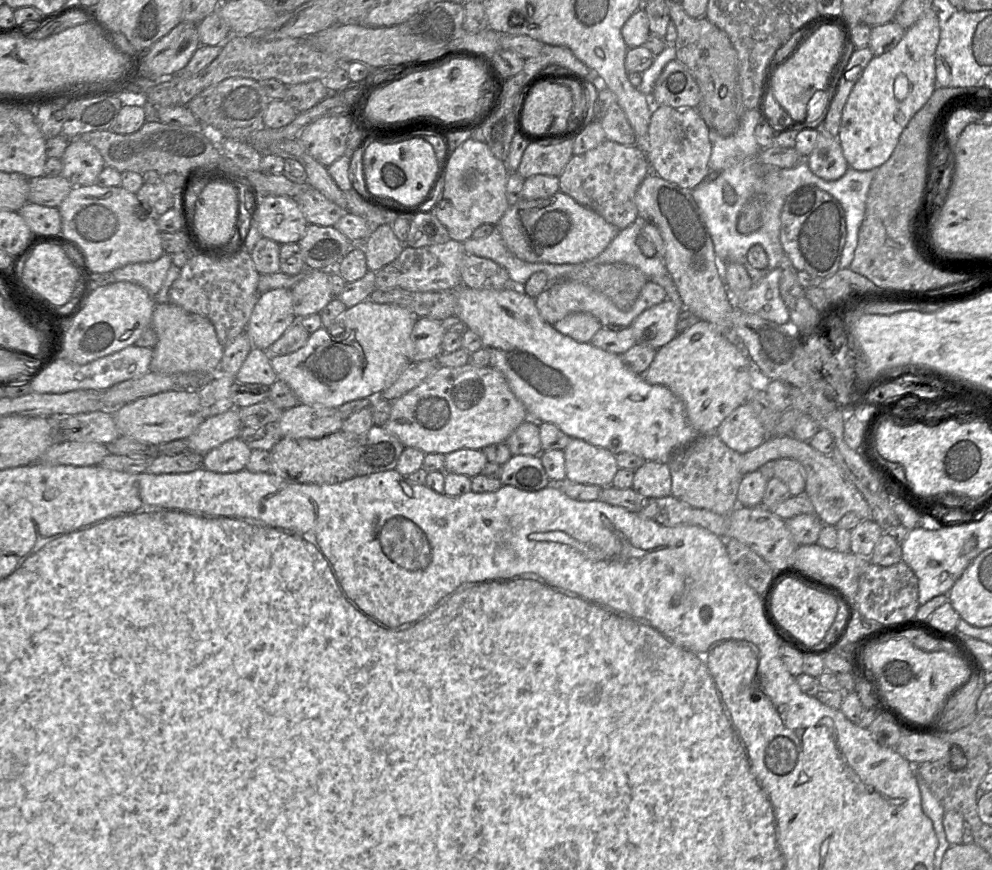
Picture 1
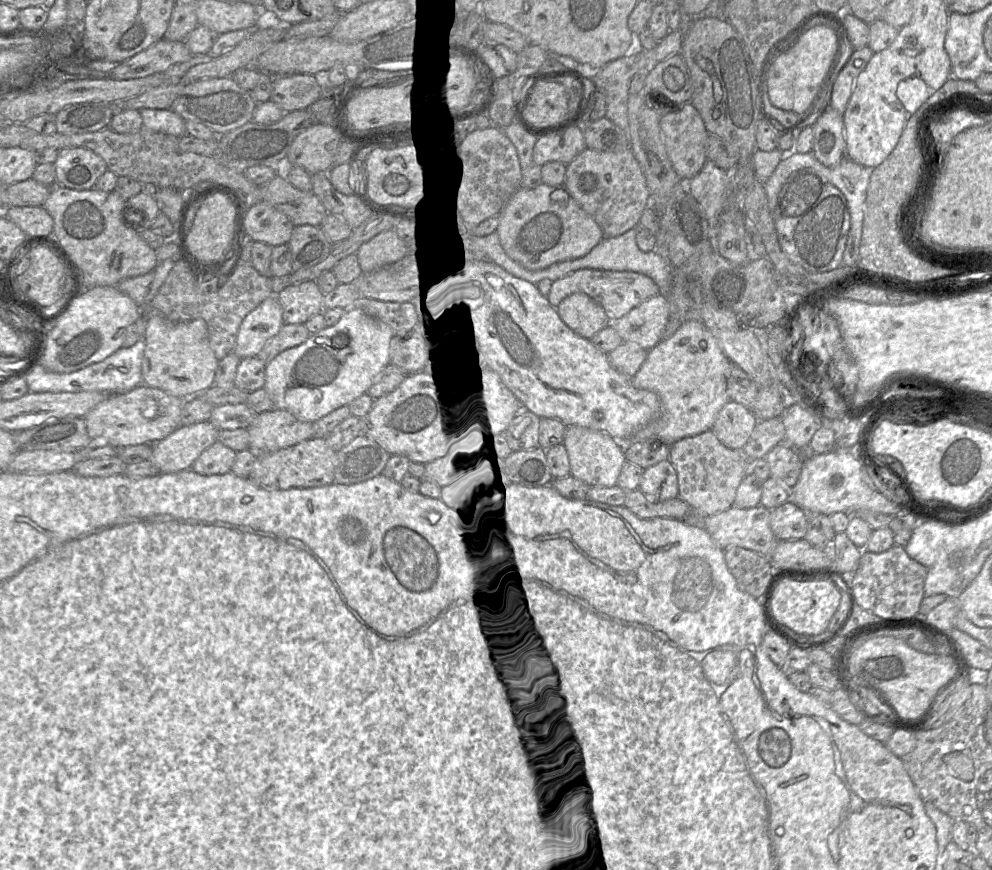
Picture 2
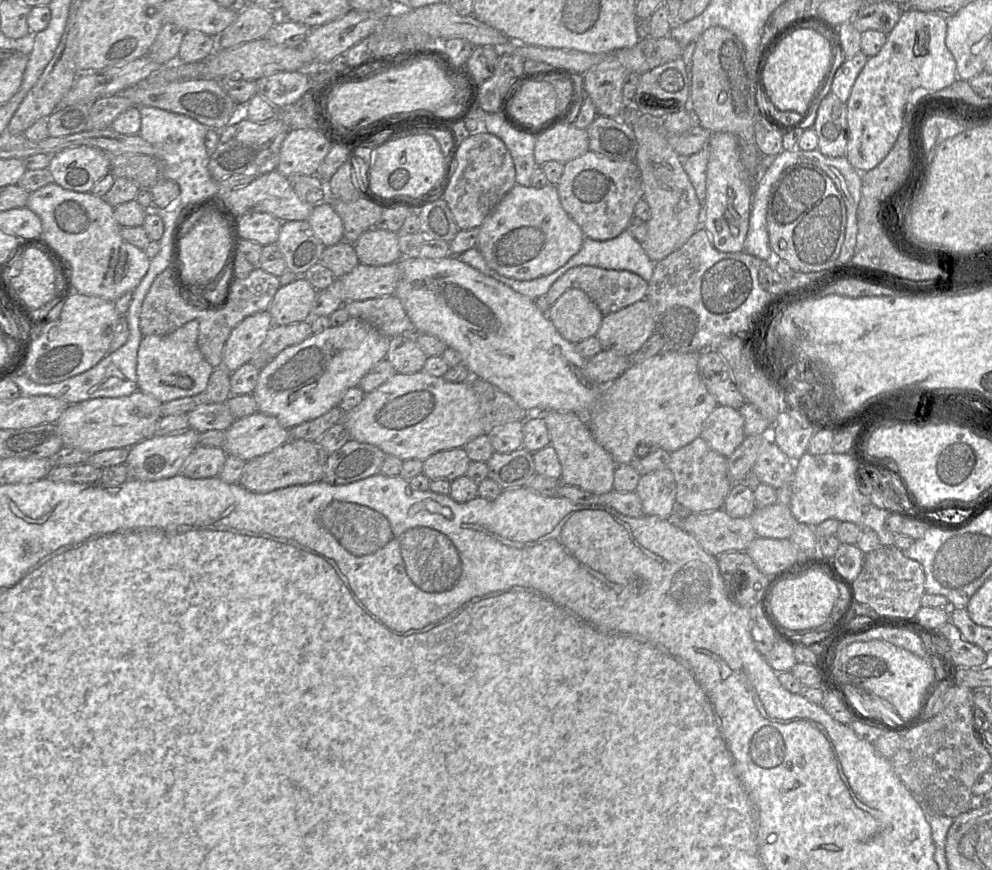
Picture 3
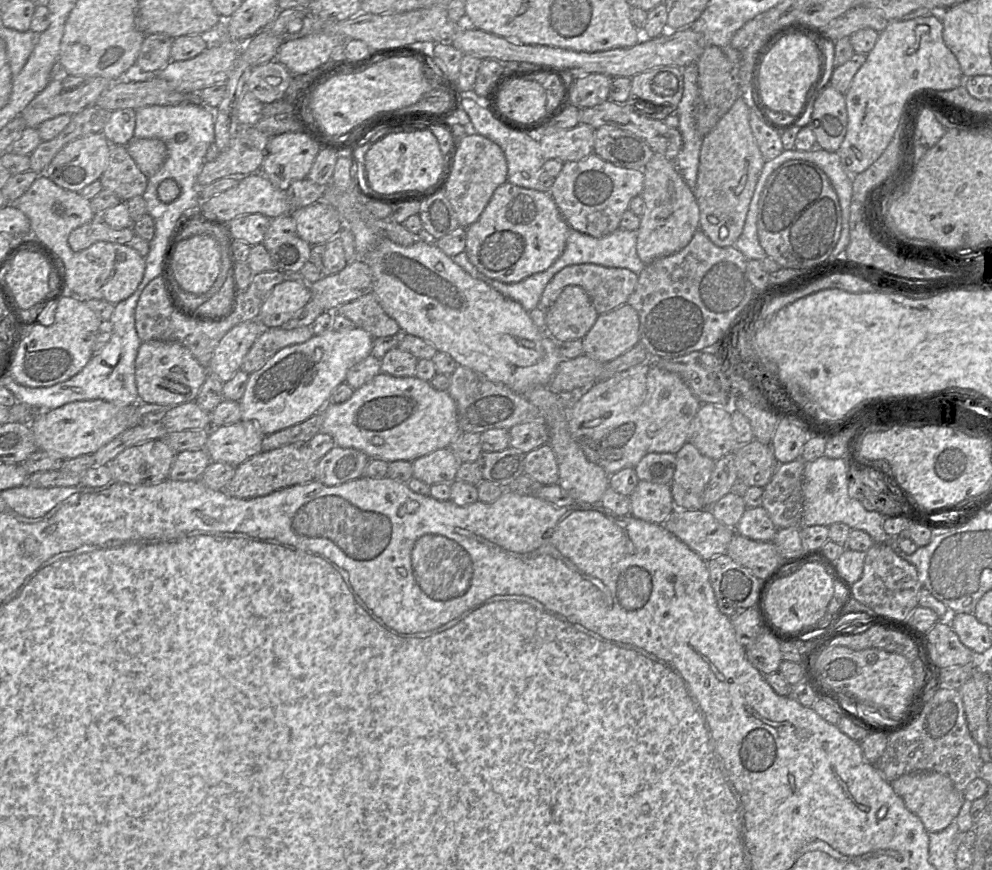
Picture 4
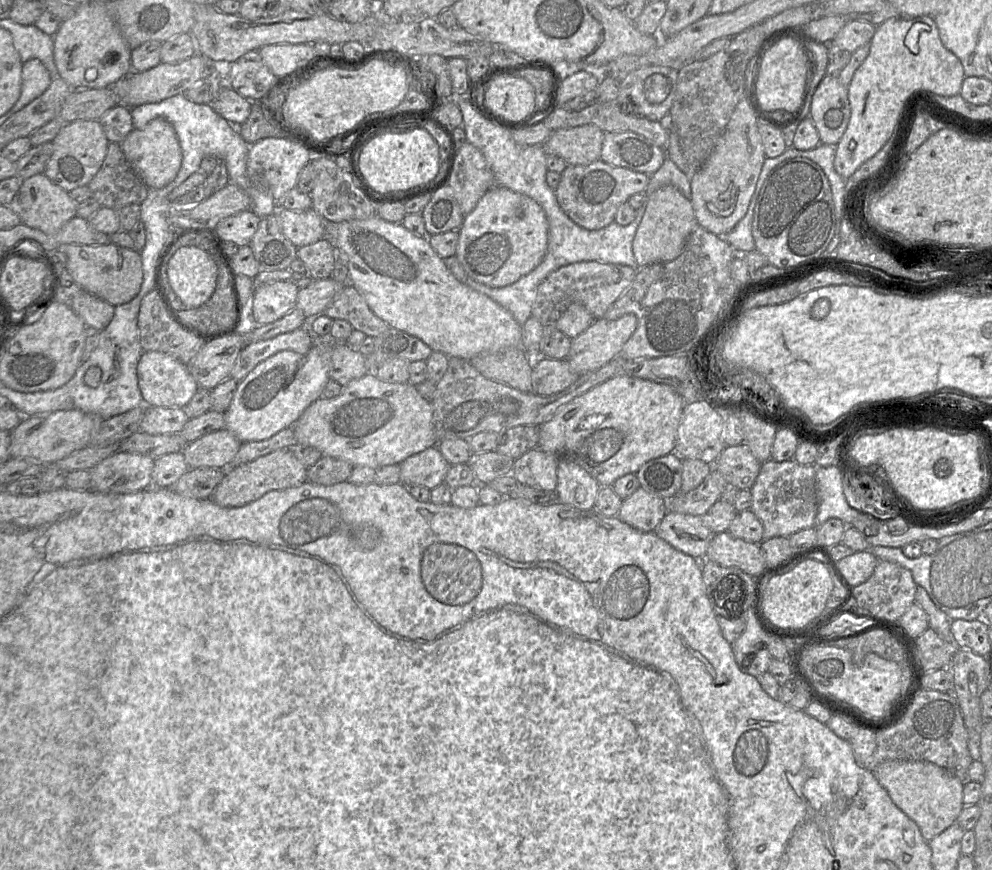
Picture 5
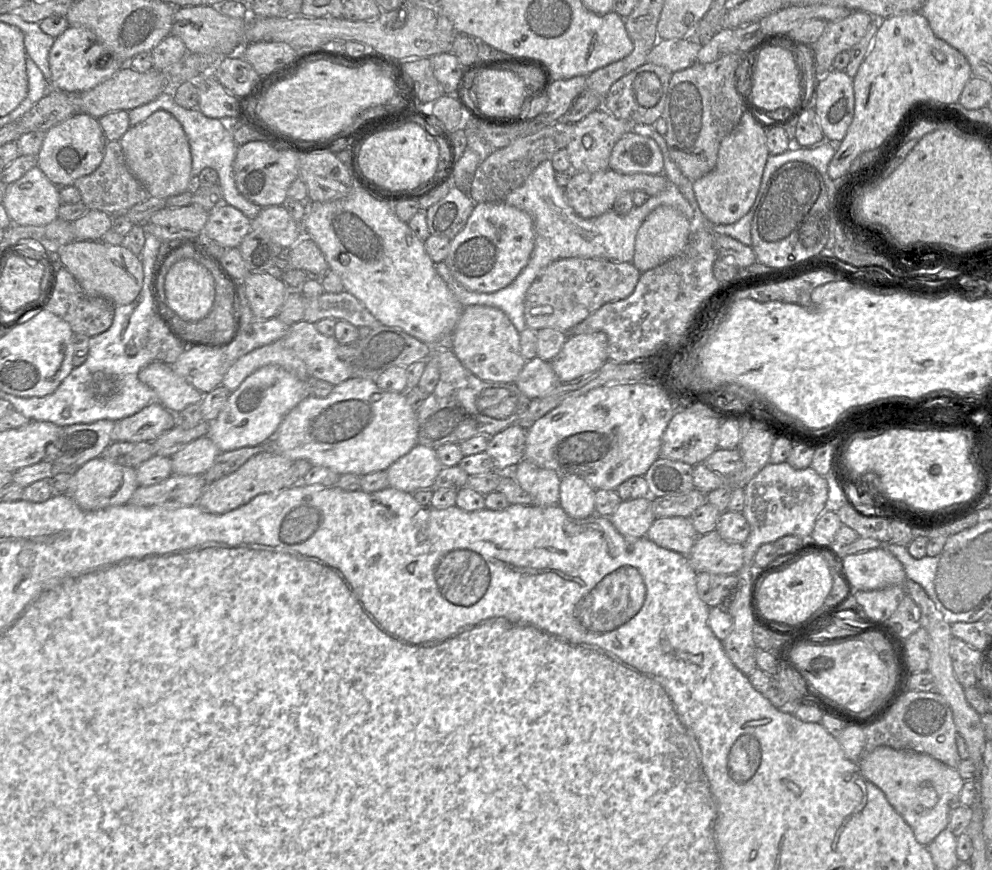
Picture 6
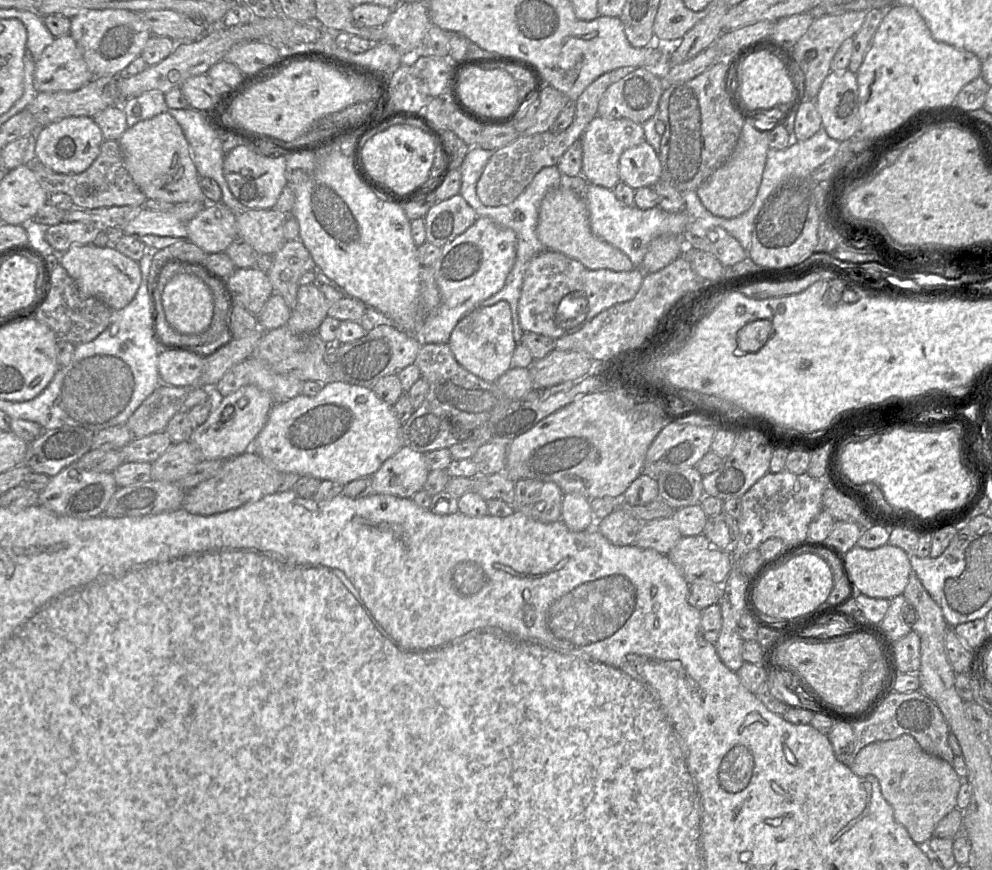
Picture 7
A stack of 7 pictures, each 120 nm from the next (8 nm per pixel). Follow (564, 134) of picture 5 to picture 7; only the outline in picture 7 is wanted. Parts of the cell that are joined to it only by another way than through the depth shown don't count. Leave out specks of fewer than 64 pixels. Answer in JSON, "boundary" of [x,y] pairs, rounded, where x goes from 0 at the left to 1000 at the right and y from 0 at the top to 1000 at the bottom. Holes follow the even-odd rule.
{"boundary":[[[602,132],[591,146],[585,162],[588,171],[586,200],[594,210],[618,217],[625,209],[624,183],[628,175],[651,161],[647,143],[631,136],[611,137]]]}

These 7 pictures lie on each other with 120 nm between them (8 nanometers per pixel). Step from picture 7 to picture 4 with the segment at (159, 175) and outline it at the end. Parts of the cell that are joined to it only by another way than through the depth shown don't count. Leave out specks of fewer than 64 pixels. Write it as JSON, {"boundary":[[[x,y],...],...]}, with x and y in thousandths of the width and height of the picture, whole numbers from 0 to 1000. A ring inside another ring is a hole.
{"boundary":[[[134,159],[127,167],[127,171],[142,198],[149,205],[160,197],[168,182],[168,169],[160,160]]]}

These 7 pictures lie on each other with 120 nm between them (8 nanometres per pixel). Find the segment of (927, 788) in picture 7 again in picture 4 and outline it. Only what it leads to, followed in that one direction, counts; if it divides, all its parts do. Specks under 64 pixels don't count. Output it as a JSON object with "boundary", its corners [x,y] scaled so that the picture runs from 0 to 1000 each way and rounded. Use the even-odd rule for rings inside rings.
{"boundary":[[[941,886],[911,890],[897,900],[914,930],[927,940],[936,957],[950,955],[957,949],[973,921],[972,910],[966,909],[956,892]]]}

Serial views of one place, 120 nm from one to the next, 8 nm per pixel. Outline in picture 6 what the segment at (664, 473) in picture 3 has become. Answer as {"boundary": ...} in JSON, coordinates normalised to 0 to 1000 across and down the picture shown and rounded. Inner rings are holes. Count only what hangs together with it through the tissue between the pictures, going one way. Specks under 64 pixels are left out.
{"boundary":[[[657,571],[626,576],[614,597],[627,615],[635,618],[650,617],[660,598]]]}

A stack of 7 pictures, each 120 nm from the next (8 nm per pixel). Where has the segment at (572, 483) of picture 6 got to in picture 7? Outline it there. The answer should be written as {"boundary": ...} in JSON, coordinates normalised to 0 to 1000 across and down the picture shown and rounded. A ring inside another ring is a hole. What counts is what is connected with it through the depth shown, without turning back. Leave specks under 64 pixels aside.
{"boundary":[[[579,567],[568,568],[566,599],[578,610],[600,607],[601,597],[597,590],[594,572]]]}

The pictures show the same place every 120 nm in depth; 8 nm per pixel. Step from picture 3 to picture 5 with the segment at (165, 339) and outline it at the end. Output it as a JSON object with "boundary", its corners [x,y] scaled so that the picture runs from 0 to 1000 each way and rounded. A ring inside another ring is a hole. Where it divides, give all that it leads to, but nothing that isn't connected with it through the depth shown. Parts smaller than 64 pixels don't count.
{"boundary":[[[158,403],[143,406],[138,421],[138,434],[146,467],[185,470],[201,447],[188,418]]]}

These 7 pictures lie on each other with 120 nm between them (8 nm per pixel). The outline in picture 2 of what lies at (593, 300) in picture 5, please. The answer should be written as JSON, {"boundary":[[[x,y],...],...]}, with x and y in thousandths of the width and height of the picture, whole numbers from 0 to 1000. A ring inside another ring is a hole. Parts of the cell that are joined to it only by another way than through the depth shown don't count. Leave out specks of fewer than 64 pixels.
{"boundary":[[[589,308],[558,323],[550,343],[553,351],[560,355],[571,341],[579,337],[589,337],[596,341],[608,354],[616,372],[647,347],[664,339],[664,331],[655,318],[646,314]]]}

